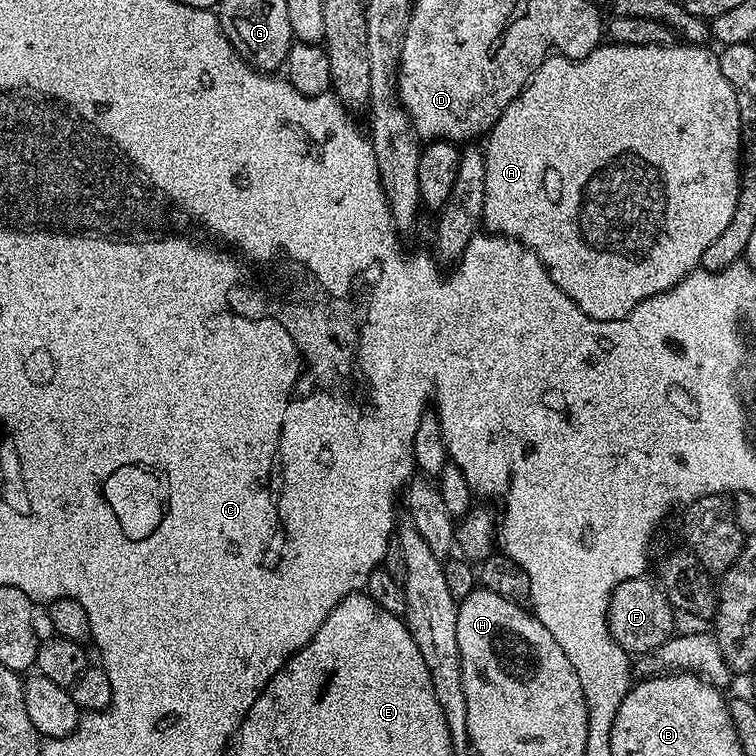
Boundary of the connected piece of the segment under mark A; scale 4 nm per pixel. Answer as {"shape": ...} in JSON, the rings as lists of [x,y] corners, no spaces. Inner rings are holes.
{"shape":[[[604,42],[581,60],[572,60],[569,56],[559,54],[547,56],[542,62],[542,66],[538,66],[538,70],[528,80],[528,85],[518,94],[518,98],[514,98],[514,102],[510,102],[510,106],[506,106],[506,110],[500,115],[491,132],[487,133],[488,148],[483,149],[484,161],[486,162],[486,202],[484,203],[483,227],[489,233],[509,236],[512,240],[517,240],[519,244],[526,245],[543,262],[544,267],[552,276],[552,281],[590,318],[595,320],[623,320],[646,298],[670,290],[679,280],[686,278],[691,272],[700,268],[702,254],[706,254],[706,250],[712,245],[714,238],[718,238],[718,234],[722,234],[722,230],[726,230],[726,226],[730,226],[730,218],[734,218],[734,206],[738,206],[738,194],[742,179],[740,111],[734,90],[730,86],[730,82],[726,82],[726,74],[722,74],[720,69],[719,55],[715,51],[707,52],[708,50],[707,47],[693,46],[687,42],[673,42],[666,48],[662,46],[626,46],[625,44]]]}

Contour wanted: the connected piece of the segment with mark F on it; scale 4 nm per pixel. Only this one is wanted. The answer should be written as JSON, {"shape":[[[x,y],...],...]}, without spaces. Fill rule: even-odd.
{"shape":[[[648,578],[627,580],[613,590],[610,598],[608,607],[610,634],[614,638],[614,642],[618,642],[618,646],[622,646],[622,650],[629,654],[653,652],[671,639],[677,631],[677,613],[674,611],[672,603],[668,601],[663,588],[657,586],[653,581],[652,584]]]}

